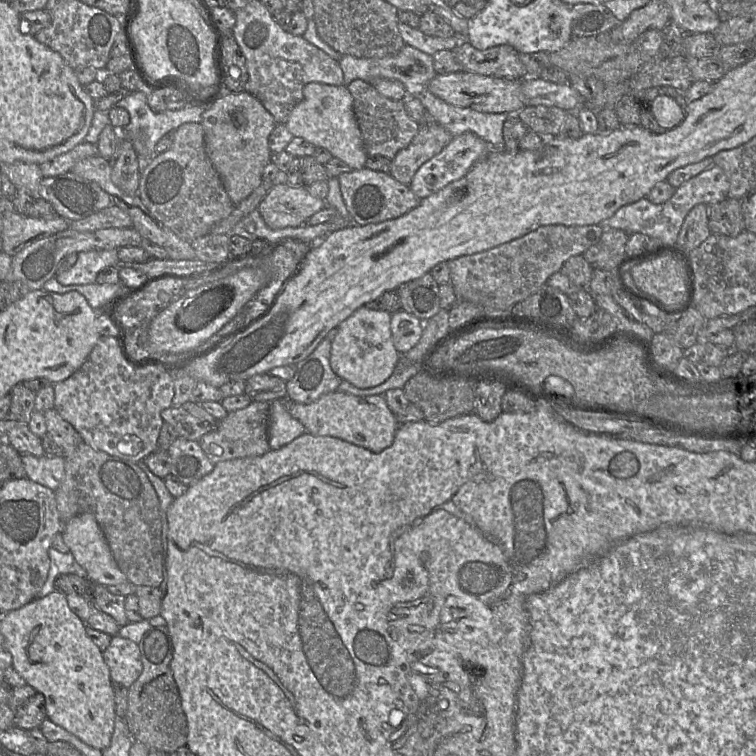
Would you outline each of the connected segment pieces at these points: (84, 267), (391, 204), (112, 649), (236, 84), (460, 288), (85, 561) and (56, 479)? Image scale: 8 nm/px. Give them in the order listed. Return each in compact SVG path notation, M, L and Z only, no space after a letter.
M118 249L91 250L80 252L76 263L65 272L56 274L57 281L64 286L96 283L97 275L103 269L120 266Z
M366 167L339 175L338 181L351 224L359 226L401 217L416 208L421 201L409 185L398 182L389 173L373 171Z
M119 635L112 637L103 651L103 658L109 667L112 682L126 688L137 680L143 670L138 644Z
M225 35L222 47L227 92L245 91L249 75L246 60L232 35Z
M604 224L585 226L546 225L522 237L489 250L448 261L450 283L459 300L467 300L486 309L486 313L511 310L518 302L537 292L549 277L560 271L572 256L583 254L600 241Z
M82 513L74 516L63 524L61 535L76 562L86 570L87 578L95 584L110 586L128 582L126 575L119 569L93 514Z
M23 454L21 460L28 479L54 492L60 486L65 475L65 457L46 454L36 457Z

